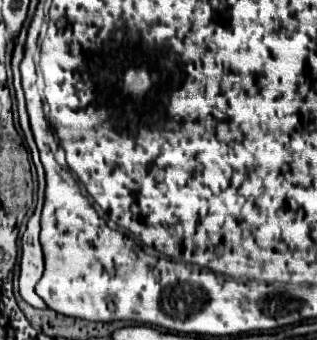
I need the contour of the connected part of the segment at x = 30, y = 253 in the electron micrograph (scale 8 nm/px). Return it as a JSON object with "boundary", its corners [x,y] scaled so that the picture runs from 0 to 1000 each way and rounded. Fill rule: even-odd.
{"boundary":[[[95,641],[88,671],[69,694],[69,759],[63,759],[63,871],[107,906],[145,906],[132,876],[107,859],[107,841],[139,800],[139,753],[126,724],[126,659],[120,641]]]}

